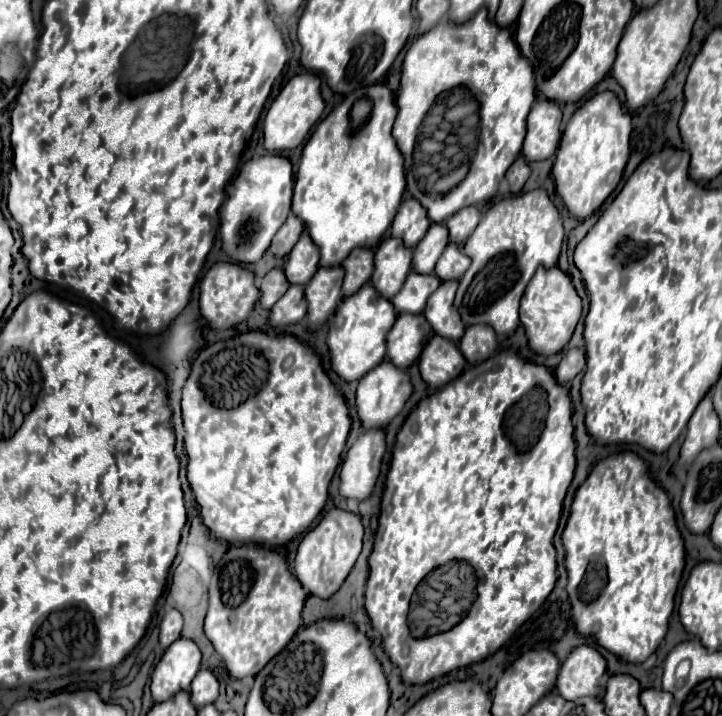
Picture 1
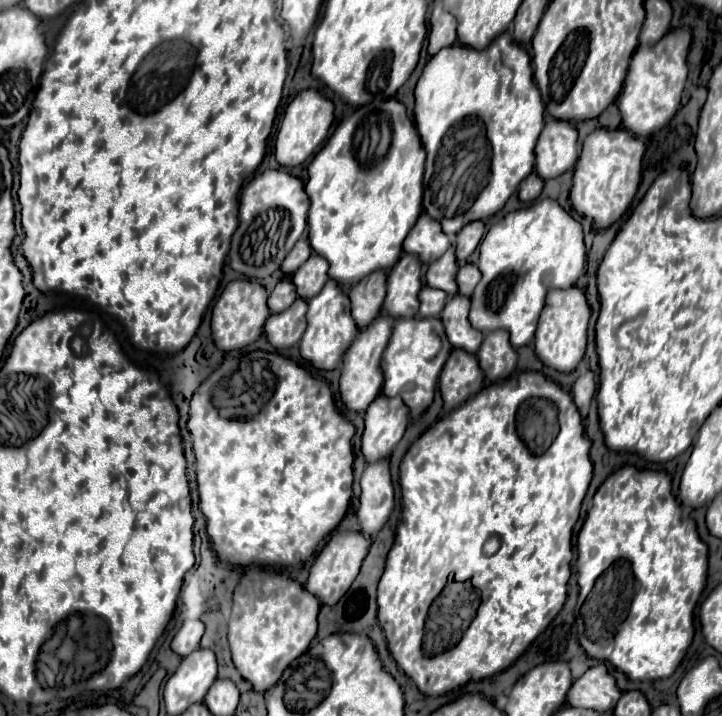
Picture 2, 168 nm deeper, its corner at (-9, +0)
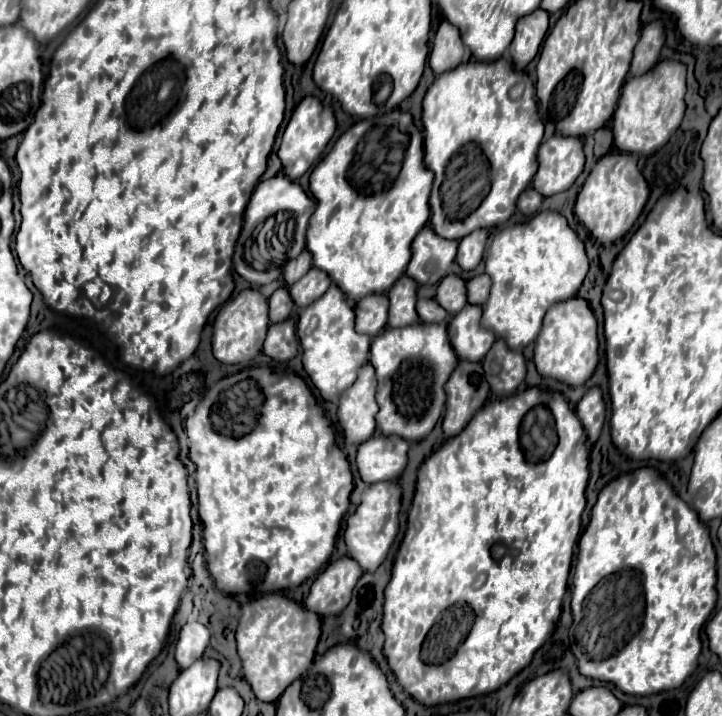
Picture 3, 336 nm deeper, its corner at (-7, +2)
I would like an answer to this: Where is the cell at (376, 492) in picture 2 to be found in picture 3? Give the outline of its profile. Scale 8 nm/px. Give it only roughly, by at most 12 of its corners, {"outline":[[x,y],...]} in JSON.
{"outline":[[397,482],[369,486],[349,516],[345,544],[375,572],[399,532]]}

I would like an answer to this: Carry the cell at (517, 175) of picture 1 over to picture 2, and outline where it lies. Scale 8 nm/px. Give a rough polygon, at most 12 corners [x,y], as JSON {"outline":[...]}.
{"outline":[[533,172],[519,184],[523,202],[539,198],[543,180]]}

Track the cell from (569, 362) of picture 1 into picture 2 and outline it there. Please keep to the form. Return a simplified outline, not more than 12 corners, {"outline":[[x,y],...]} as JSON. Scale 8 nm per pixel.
{"outline":[[591,370],[575,380],[571,392],[581,416],[587,414],[595,394]]}

